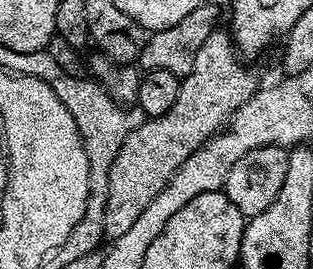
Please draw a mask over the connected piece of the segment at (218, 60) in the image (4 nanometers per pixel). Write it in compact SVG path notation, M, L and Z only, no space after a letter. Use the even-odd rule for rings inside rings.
M215 30L208 38L208 42L200 46L190 73L181 77L180 94L172 110L168 110L168 114L143 119L126 135L124 146L120 146L120 154L116 154L116 162L112 162L108 174L108 202L104 206L102 226L102 234L107 241L120 238L124 230L129 230L136 223L136 218L144 214L144 206L148 206L148 202L152 202L152 198L156 198L156 194L164 190L164 186L170 181L172 174L176 174L179 166L204 142L208 142L212 136L222 131L234 117L234 112L240 110L240 106L244 106L244 102L248 102L248 98L252 98L258 91L260 81L241 63L245 64L234 47L229 31Z

